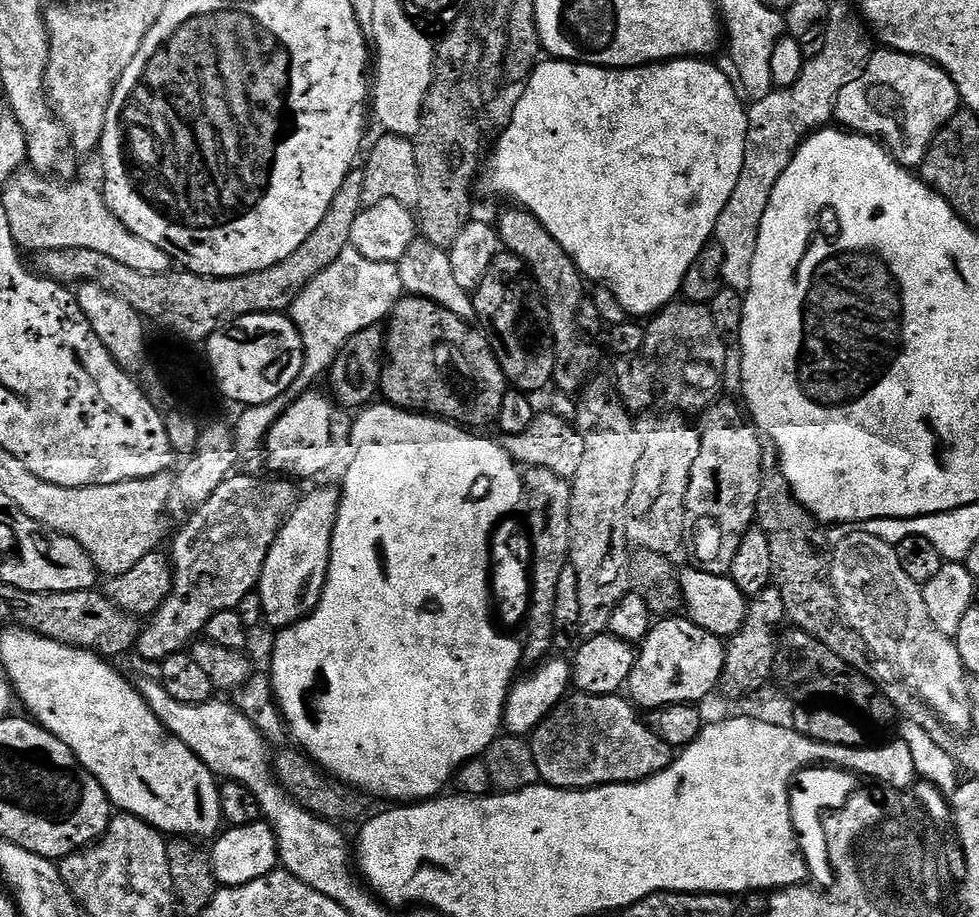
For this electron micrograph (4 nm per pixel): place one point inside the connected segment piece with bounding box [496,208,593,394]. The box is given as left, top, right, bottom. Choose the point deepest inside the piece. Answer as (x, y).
(519, 232)

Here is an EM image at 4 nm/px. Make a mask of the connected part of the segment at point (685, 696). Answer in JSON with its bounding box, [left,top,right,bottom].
[626,618,725,710]

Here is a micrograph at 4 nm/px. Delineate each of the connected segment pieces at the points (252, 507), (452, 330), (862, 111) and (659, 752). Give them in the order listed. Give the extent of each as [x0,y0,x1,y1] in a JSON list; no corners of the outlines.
[[135,474,298,662],[378,295,510,430],[835,50,962,169],[531,695,674,790]]

